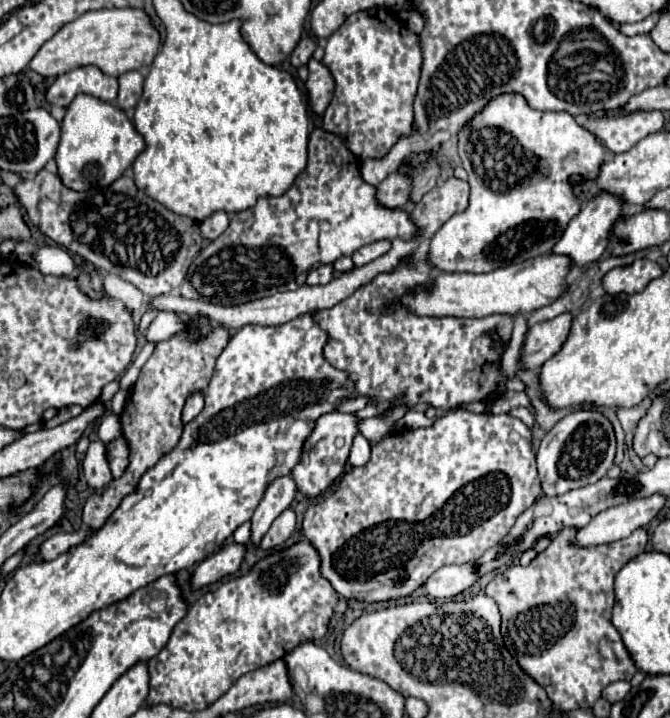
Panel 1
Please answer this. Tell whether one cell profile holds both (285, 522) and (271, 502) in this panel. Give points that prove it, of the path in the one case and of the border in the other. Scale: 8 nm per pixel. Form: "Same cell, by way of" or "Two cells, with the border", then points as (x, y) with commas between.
Two cells, with the border (260, 545), (263, 536), (269, 531), (275, 518), (283, 510), (292, 506)

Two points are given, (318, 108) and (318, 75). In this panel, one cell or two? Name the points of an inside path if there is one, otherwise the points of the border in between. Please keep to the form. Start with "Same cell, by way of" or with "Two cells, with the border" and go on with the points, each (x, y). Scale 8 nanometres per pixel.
Same cell, by way of (320, 103), (324, 78)

